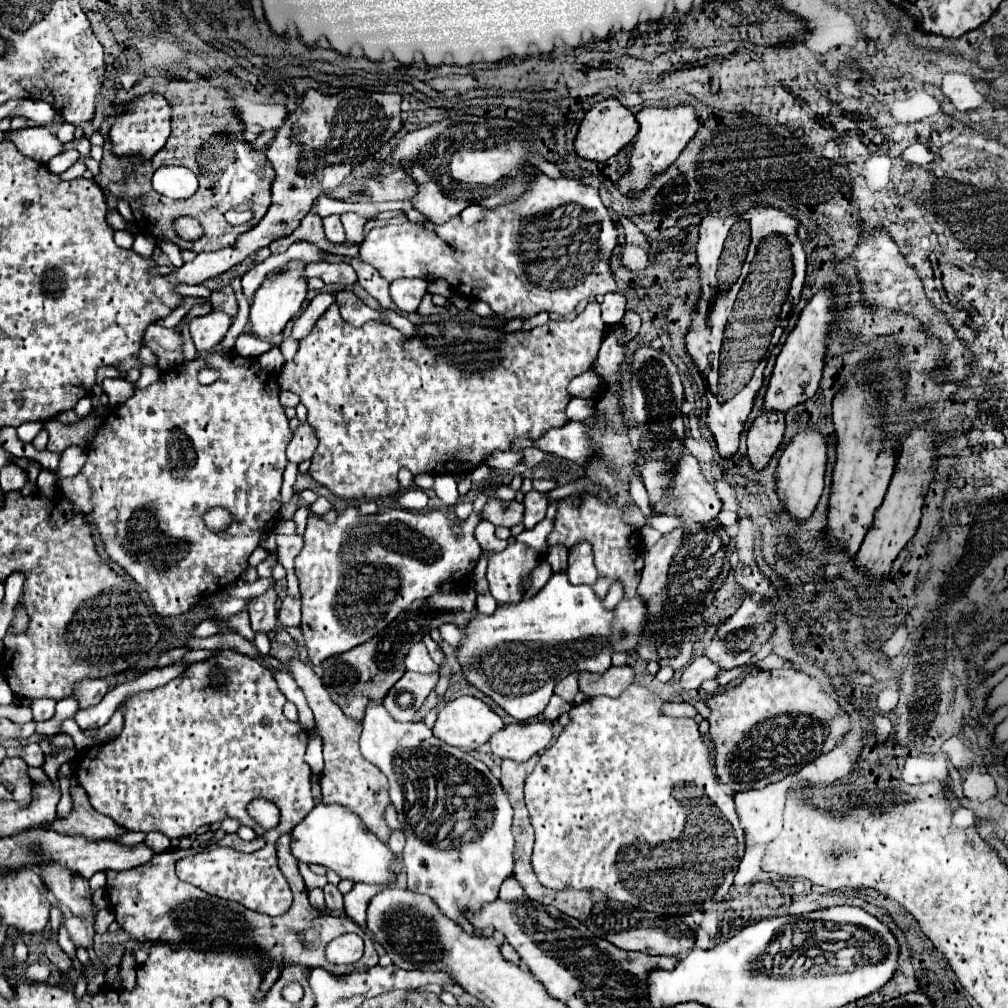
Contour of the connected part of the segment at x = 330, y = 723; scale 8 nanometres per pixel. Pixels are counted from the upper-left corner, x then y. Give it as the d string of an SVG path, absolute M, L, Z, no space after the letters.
M277 628L275 632L275 642L279 646L289 646L295 650L295 656L287 662L281 662L287 672L291 672L291 678L297 682L297 686L303 690L309 708L315 714L315 724L321 730L323 738L323 756L325 756L325 768L321 772L321 790L323 790L323 804L337 804L349 808L353 814L357 814L363 824L381 840L387 842L389 836L389 826L383 820L385 806L389 804L389 794L387 794L387 778L385 774L367 762L361 752L359 752L359 734L361 734L361 722L347 718L341 708L329 698L329 692L325 690L321 678L301 662L299 658L299 648L297 642L287 634L287 630Z

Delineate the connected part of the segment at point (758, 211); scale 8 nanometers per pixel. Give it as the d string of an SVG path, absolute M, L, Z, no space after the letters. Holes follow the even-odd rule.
M755 206L755 208L749 208L745 216L750 226L751 239L741 275L737 281L741 284L741 282L747 278L749 270L751 270L750 266L753 258L757 254L759 242L761 242L767 234L773 234L773 232L785 236L785 240L791 242L791 248L793 248L793 266L801 268L801 280L805 280L807 258L805 258L803 244L801 244L801 240L799 240L799 236L797 236L799 222L797 222L791 214L787 214L785 210L773 208L773 206ZM795 250L801 250L801 260L795 260Z

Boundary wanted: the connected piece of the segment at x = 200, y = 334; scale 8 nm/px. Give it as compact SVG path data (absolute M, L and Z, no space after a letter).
M211 310L205 316L193 318L189 328L191 328L191 338L195 342L195 348L199 352L213 350L223 340L231 322L233 318L223 310Z

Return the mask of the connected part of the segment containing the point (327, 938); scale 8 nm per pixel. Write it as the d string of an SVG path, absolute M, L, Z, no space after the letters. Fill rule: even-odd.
M291 832L281 834L277 840L277 856L279 856L279 868L285 872L285 878L289 880L289 886L293 890L293 906L283 916L271 918L267 914L257 914L253 910L247 910L239 902L231 900L219 900L217 896L209 896L207 892L199 890L193 884L187 884L177 878L175 865L178 860L198 852L193 848L183 850L168 850L156 854L151 862L144 865L112 872L107 870L107 896L111 910L115 914L117 924L135 940L139 942L167 942L167 944L181 944L189 938L193 938L195 950L217 950L217 952L235 952L245 956L257 956L269 962L269 968L263 974L259 996L263 996L273 982L279 978L285 964L299 964L309 970L321 966L327 972L335 976L347 976L351 972L365 972L379 962L379 954L371 942L371 938L347 916L331 916L325 912L315 910L307 902L307 888L299 874L299 860L289 850L291 844ZM355 932L365 940L365 954L357 964L351 966L333 966L325 960L325 946L337 938L339 934ZM309 934L309 940L305 936Z

